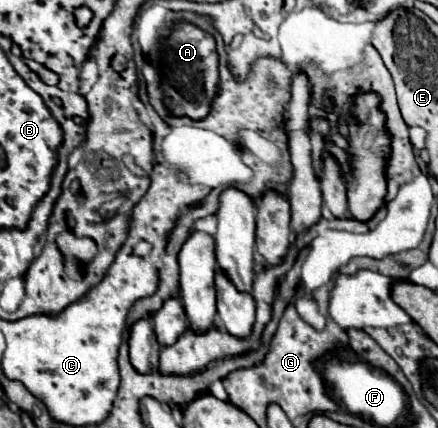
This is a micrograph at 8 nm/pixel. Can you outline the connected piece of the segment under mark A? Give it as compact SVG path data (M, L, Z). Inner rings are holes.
M176 22L172 26L170 36L160 42L156 68L162 68L162 94L164 106L170 116L174 118L190 118L190 120L204 120L210 114L212 102L218 94L218 52L212 34L204 32L196 24L190 22ZM198 74L204 76L204 86L200 86Z

